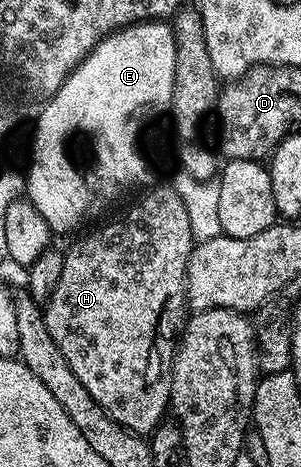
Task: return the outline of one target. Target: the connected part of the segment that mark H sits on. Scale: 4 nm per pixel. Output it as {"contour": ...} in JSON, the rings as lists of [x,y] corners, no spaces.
{"contour":[[[169,184],[162,185],[159,189],[154,189],[151,193],[146,193],[139,199],[138,205],[134,205],[127,211],[126,217],[119,221],[114,221],[111,225],[106,225],[103,229],[98,229],[95,233],[90,233],[87,237],[82,237],[71,249],[65,250],[64,271],[60,275],[60,283],[56,285],[49,301],[45,302],[44,312],[46,315],[46,326],[48,335],[56,339],[56,347],[60,347],[60,355],[68,359],[68,367],[84,383],[84,388],[88,390],[88,395],[100,403],[100,407],[112,420],[123,425],[125,429],[139,435],[153,434],[159,425],[163,424],[170,407],[170,388],[172,387],[172,354],[176,349],[176,329],[170,325],[181,326],[184,317],[178,314],[178,304],[186,301],[186,272],[190,256],[194,250],[196,239],[192,235],[192,226],[188,224],[188,211],[184,208],[184,199]]]}

